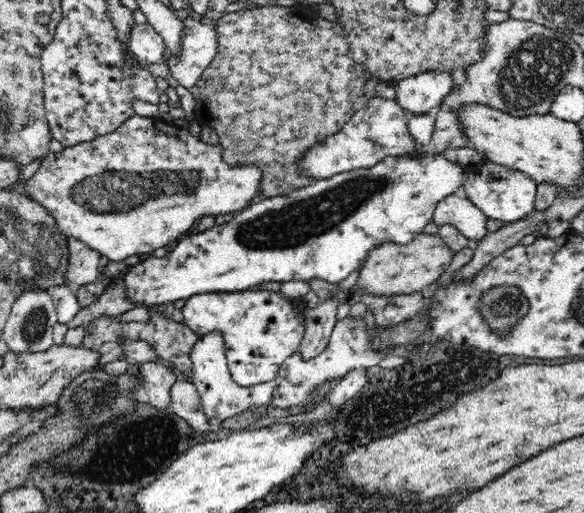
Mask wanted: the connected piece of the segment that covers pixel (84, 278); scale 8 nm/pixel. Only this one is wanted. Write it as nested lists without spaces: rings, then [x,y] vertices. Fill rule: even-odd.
[[[70,238],[69,270],[67,270],[67,286],[77,288],[95,281],[100,276],[102,254],[81,242],[78,238]]]

